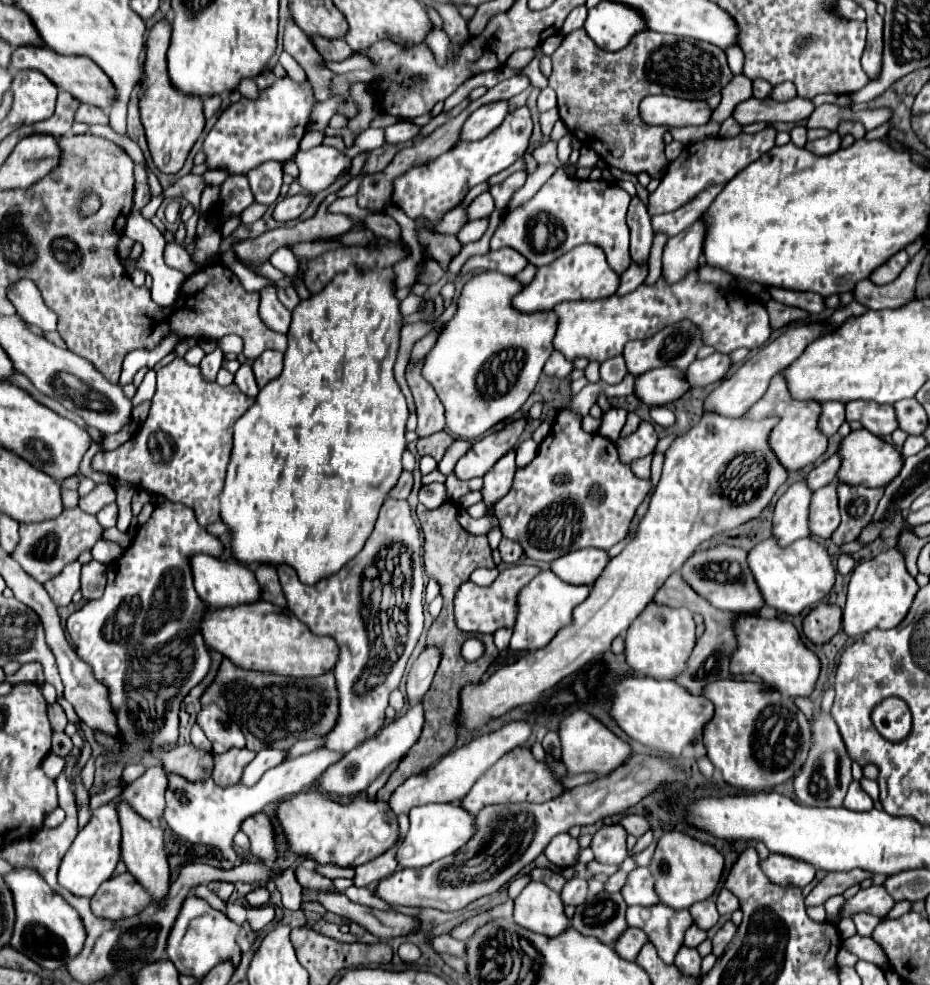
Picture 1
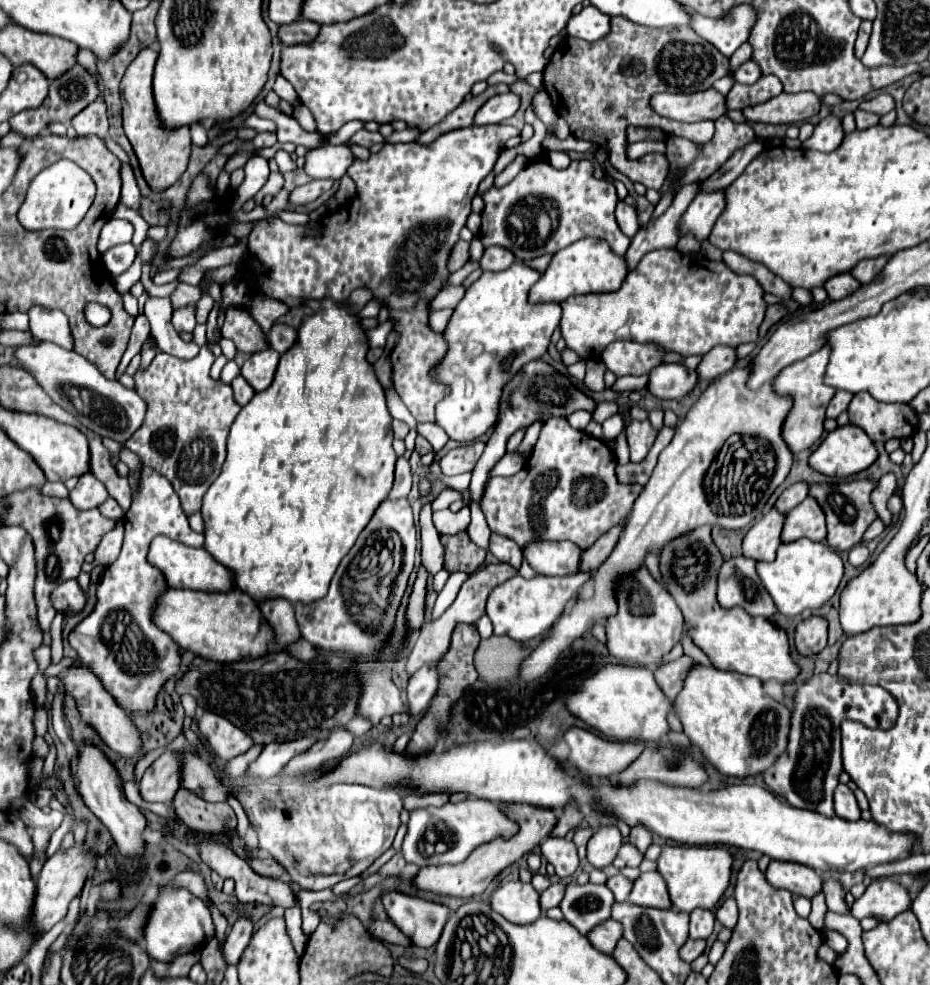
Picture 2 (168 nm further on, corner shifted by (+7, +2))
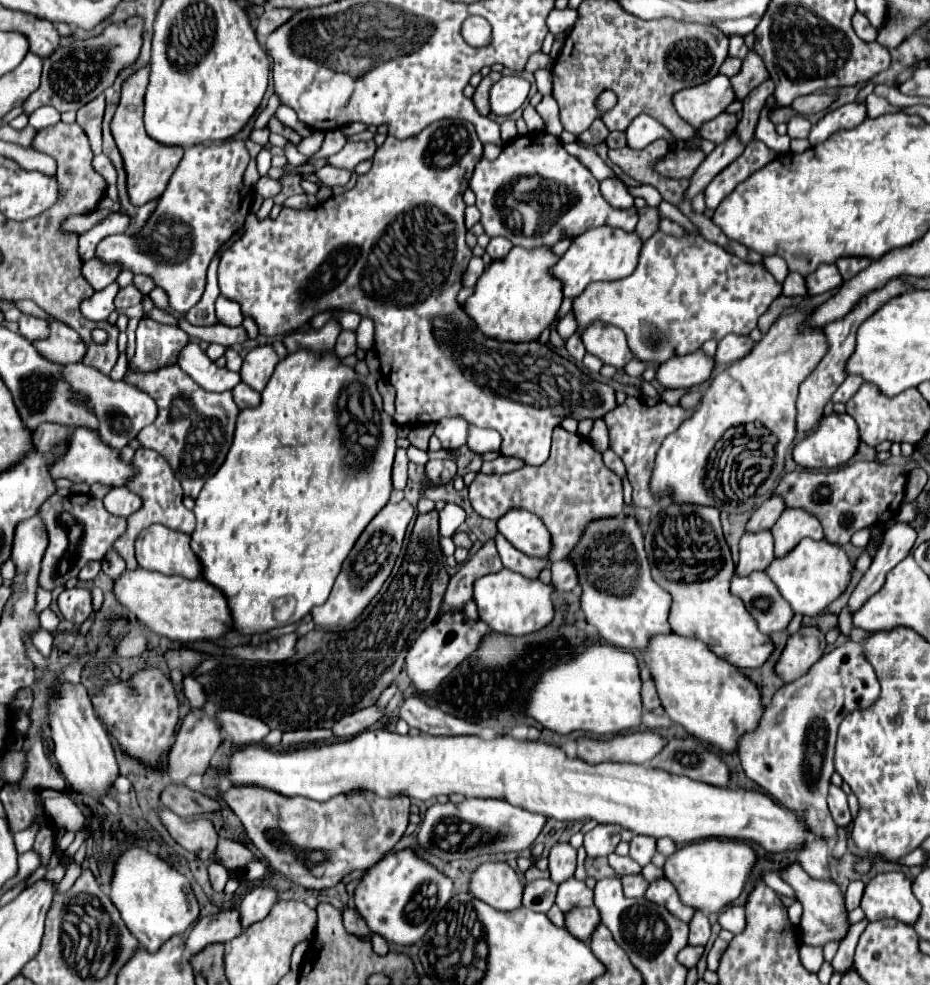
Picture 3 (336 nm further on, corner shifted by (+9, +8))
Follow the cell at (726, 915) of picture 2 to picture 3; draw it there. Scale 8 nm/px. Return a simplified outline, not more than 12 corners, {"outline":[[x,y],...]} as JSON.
{"outline":[[729,906],[721,912],[721,928],[739,934],[745,930],[745,910]]}

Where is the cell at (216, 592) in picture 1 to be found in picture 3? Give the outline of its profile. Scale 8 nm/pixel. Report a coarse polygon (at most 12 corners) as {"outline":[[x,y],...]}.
{"outline":[[163,524],[135,540],[137,564],[199,578],[189,534]]}

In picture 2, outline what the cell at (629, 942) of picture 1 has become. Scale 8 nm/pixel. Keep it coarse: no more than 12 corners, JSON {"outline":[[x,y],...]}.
{"outline":[[607,920],[587,938],[599,952],[611,954],[623,938],[623,924]]}

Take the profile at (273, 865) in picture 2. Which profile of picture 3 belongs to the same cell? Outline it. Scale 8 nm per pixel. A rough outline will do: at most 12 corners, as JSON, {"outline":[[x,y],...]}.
{"outline":[[219,840],[211,862],[239,870],[251,860],[249,848]]}

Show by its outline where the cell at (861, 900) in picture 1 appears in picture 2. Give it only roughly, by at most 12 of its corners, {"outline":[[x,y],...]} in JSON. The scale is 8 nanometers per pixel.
{"outline":[[877,878],[853,902],[857,920],[881,922],[911,906],[903,886]]}

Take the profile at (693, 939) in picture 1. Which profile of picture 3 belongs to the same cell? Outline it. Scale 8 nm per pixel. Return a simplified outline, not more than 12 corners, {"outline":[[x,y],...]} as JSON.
{"outline":[[685,946],[679,960],[685,968],[693,968],[699,962],[703,948]]}

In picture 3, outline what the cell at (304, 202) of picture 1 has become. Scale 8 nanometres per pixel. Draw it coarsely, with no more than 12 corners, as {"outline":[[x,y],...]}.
{"outline":[[323,166],[317,176],[325,186],[345,186],[351,170]]}

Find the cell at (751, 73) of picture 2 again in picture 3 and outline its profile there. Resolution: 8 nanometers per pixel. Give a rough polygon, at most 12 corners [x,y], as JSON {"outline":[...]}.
{"outline":[[741,36],[729,38],[729,56],[745,58],[749,48]]}

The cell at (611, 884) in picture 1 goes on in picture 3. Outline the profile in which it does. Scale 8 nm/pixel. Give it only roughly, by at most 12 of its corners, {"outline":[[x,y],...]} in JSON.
{"outline":[[643,876],[621,878],[629,898],[643,898],[649,882]]}

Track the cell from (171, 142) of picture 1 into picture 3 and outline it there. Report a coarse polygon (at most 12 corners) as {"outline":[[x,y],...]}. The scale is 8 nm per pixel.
{"outline":[[147,66],[125,80],[111,134],[133,206],[157,200],[183,148],[143,128]]}

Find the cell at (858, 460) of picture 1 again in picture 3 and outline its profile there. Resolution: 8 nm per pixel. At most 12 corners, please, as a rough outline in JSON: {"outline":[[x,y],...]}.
{"outline":[[833,412],[793,446],[803,468],[837,468],[857,452],[859,430]]}

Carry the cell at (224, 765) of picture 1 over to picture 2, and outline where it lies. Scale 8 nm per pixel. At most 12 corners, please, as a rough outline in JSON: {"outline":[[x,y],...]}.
{"outline":[[251,746],[225,764],[225,774],[241,776],[263,746]]}

